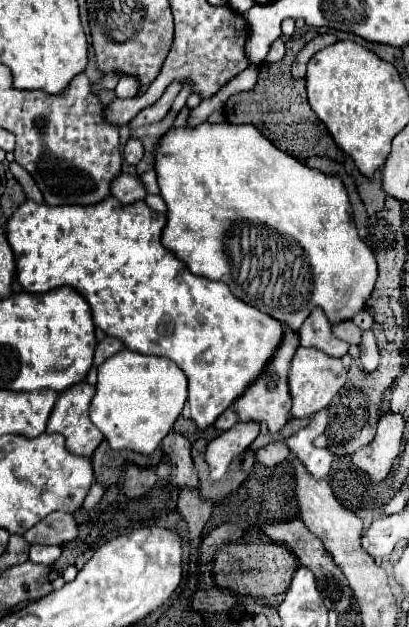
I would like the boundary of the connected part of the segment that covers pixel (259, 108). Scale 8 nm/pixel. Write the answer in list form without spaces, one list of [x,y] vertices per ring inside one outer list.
[[[306,31],[298,37],[290,37],[286,41],[286,55],[278,63],[262,63],[258,83],[254,89],[232,95],[224,105],[224,115],[228,123],[240,125],[250,123],[254,125],[268,141],[272,141],[280,151],[290,153],[292,157],[306,161],[314,155],[324,155],[334,161],[344,161],[344,153],[338,149],[338,145],[330,139],[330,133],[326,125],[318,121],[314,111],[310,111],[310,105],[306,101],[306,81],[294,79],[290,75],[292,61],[296,59],[298,51],[316,35],[316,31]]]

